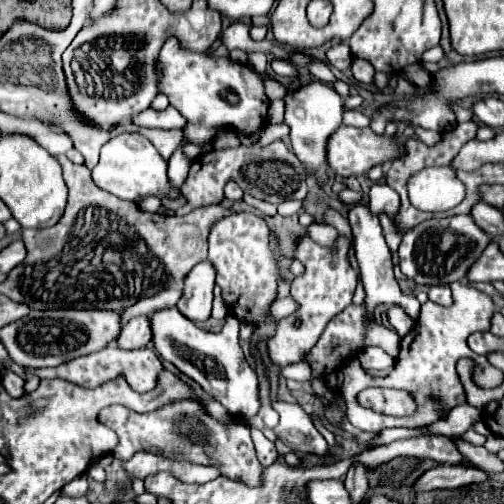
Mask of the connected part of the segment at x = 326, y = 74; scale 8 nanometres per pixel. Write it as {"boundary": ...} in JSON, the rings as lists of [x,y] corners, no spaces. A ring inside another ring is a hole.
{"boundary":[[[313,57],[313,60],[308,65],[308,69],[312,75],[314,75],[318,80],[324,83],[333,83],[336,81],[330,67],[325,64],[322,60]]]}

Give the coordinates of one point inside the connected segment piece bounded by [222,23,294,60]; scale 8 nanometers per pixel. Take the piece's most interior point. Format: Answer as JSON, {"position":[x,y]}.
{"position":[237,36]}

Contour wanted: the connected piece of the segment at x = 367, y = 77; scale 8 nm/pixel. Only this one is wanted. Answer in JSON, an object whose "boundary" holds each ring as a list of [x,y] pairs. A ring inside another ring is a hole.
{"boundary":[[[354,59],[352,63],[352,75],[358,83],[372,83],[374,79],[374,67],[364,59]]]}

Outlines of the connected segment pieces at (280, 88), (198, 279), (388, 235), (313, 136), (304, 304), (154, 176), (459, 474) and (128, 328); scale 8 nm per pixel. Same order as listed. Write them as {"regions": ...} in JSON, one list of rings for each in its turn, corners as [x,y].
{"regions":[[[[264,71],[262,73],[264,77],[266,77],[266,81],[264,81],[264,85],[266,85],[266,95],[270,97],[270,101],[276,101],[276,99],[282,99],[284,95],[286,95],[286,87],[280,83],[280,81],[276,81],[268,71]]],[[[200,261],[188,275],[184,281],[184,289],[182,289],[182,297],[178,301],[178,309],[196,323],[202,323],[210,317],[210,309],[212,309],[212,289],[214,289],[214,265],[210,265],[210,261]]],[[[385,213],[379,215],[379,220],[383,228],[384,237],[388,247],[391,252],[397,251],[401,243],[402,234],[398,233],[393,222]]],[[[312,81],[308,85],[298,87],[294,93],[288,93],[284,97],[284,105],[286,105],[284,123],[290,127],[290,141],[294,153],[298,155],[306,169],[314,171],[318,183],[326,181],[326,141],[334,133],[334,129],[342,125],[344,101],[332,87],[320,85],[320,81]]],[[[308,233],[296,239],[294,259],[298,259],[304,265],[304,273],[294,277],[290,297],[298,303],[298,309],[292,315],[276,321],[274,337],[268,339],[268,357],[278,367],[302,361],[304,355],[318,343],[318,337],[324,333],[330,319],[352,303],[358,285],[358,273],[350,265],[348,251],[350,251],[350,241],[344,235],[338,235],[334,247],[318,245],[316,241],[312,241]]],[[[126,131],[116,137],[112,137],[100,153],[98,165],[92,169],[92,179],[96,185],[108,193],[114,193],[120,199],[134,201],[140,195],[168,195],[176,197],[178,191],[170,187],[166,177],[166,161],[160,157],[160,153],[154,149],[154,145],[136,131]]],[[[438,465],[422,473],[412,483],[412,489],[414,493],[424,493],[432,489],[460,489],[460,487],[482,483],[482,481],[492,481],[488,473],[484,473],[482,469],[466,467],[466,465]]],[[[140,315],[130,319],[118,337],[118,347],[122,349],[142,349],[152,341],[150,333],[150,315]]]]}

